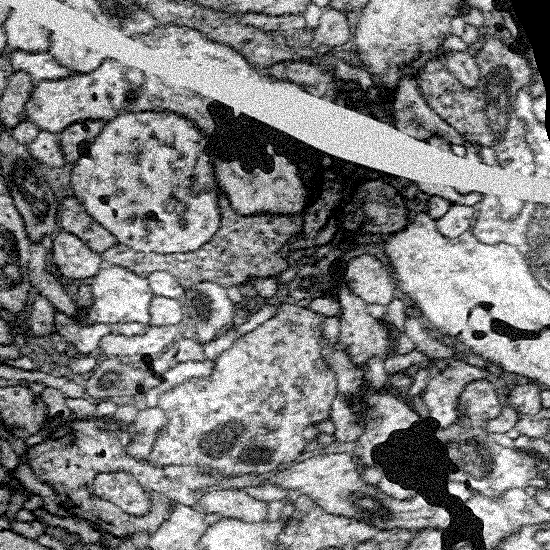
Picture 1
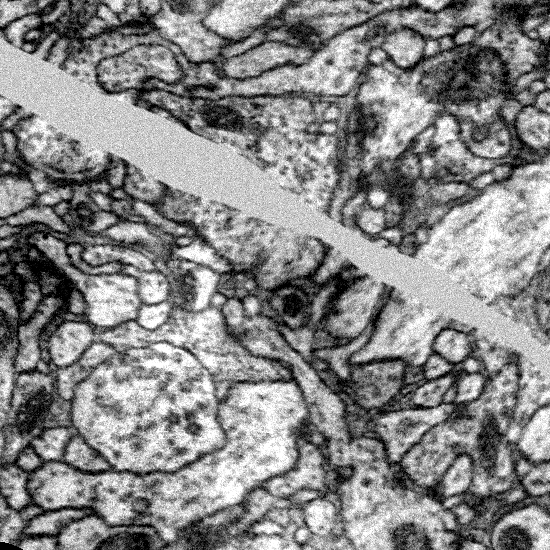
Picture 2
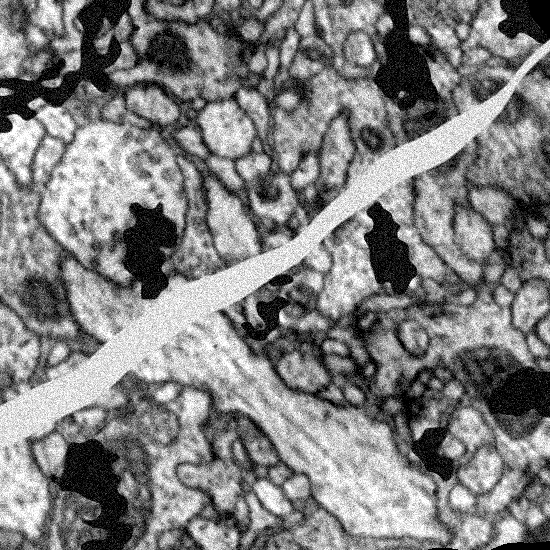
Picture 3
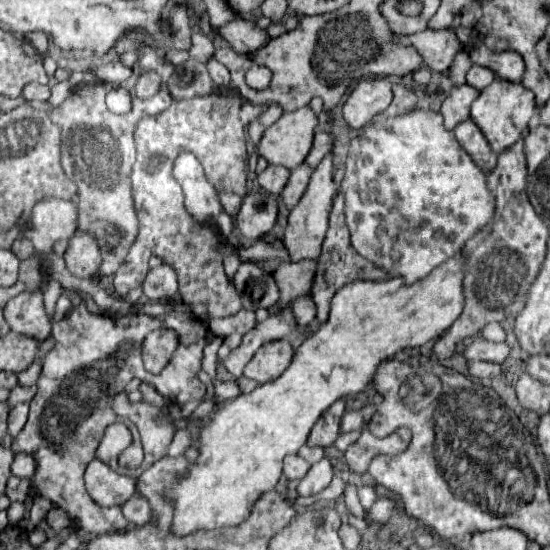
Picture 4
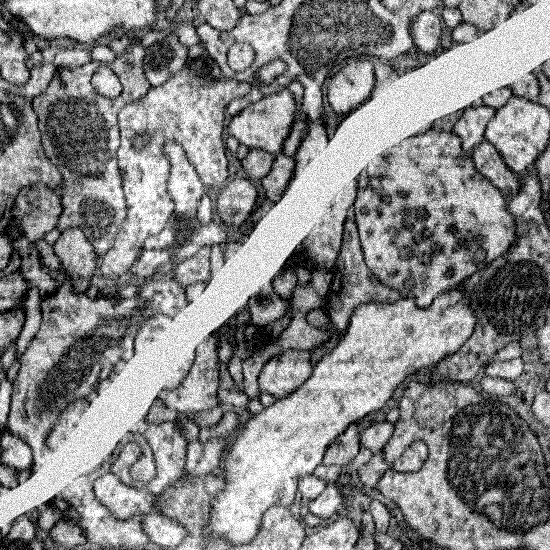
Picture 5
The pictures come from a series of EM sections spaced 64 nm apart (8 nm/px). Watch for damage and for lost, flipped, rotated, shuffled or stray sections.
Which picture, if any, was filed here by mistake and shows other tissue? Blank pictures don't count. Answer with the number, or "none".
none

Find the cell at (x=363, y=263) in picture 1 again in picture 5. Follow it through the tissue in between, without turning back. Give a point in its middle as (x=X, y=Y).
(x=286, y=372)

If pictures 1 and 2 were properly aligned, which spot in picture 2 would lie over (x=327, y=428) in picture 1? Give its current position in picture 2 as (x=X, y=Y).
(x=334, y=124)

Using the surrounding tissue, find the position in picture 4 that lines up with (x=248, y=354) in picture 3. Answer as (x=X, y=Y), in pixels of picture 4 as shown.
(x=319, y=337)

